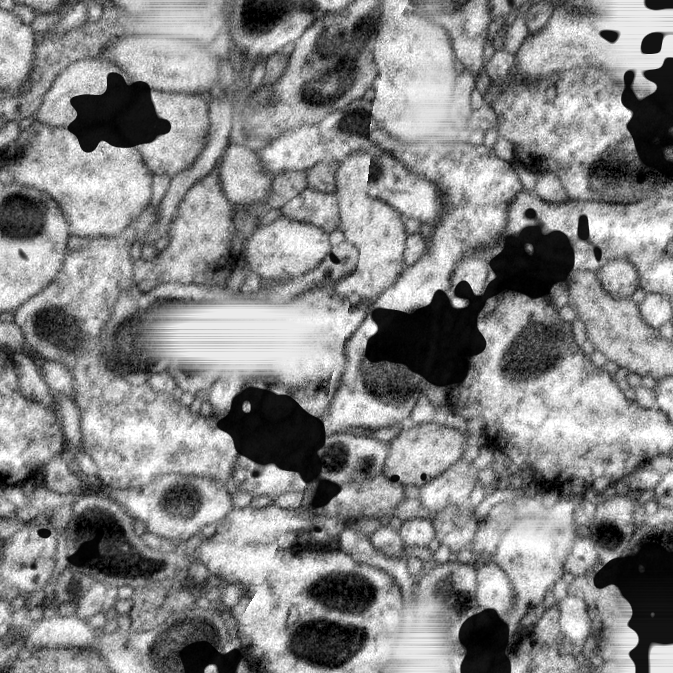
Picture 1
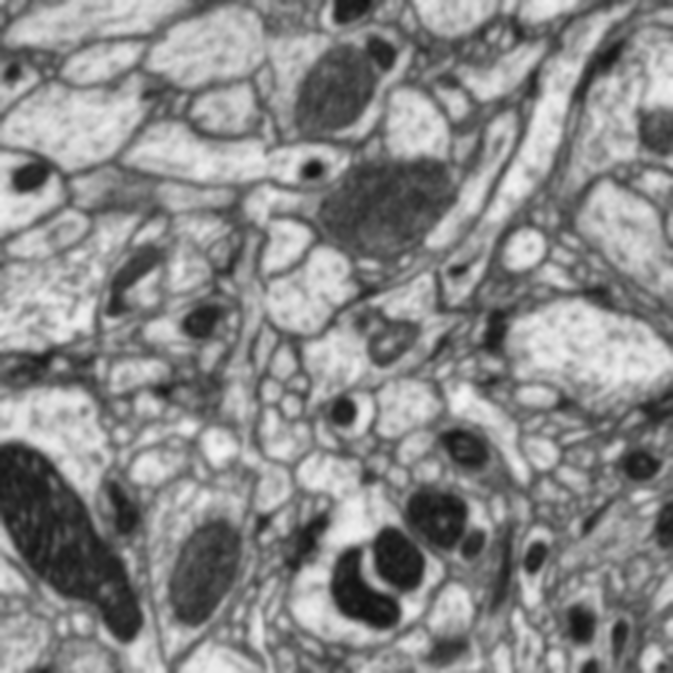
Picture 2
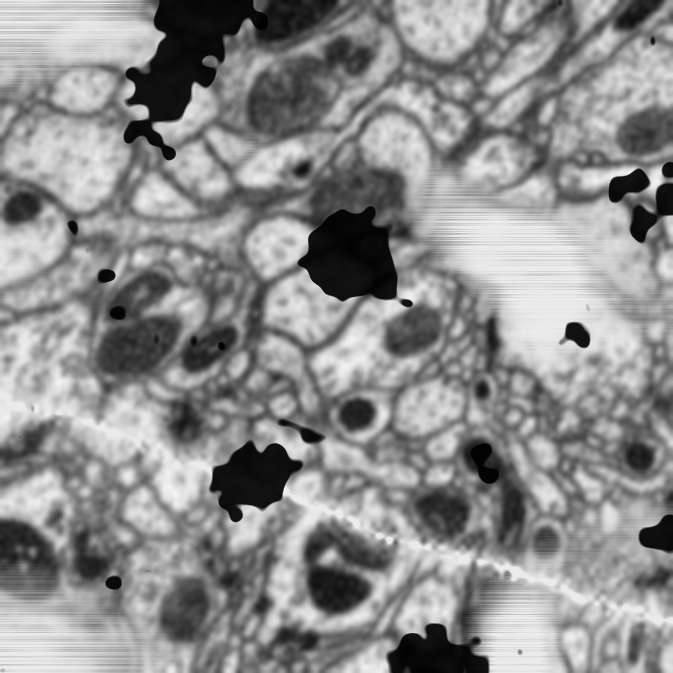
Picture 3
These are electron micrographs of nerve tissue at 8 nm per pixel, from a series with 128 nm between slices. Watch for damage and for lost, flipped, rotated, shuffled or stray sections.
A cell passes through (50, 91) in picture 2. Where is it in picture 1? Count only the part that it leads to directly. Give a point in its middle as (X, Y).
(102, 183)

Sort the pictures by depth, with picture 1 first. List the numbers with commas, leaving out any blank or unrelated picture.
1, 3, 2

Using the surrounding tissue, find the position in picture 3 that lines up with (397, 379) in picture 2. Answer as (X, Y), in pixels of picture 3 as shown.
(409, 377)

